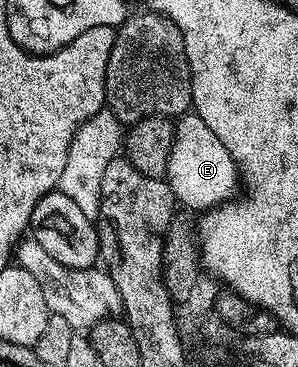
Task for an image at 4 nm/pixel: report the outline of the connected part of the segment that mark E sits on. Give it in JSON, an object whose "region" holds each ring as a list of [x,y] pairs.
{"region":[[[185,113],[175,120],[172,148],[168,158],[166,181],[176,195],[177,204],[207,209],[229,200],[238,187],[238,168],[231,151],[214,137],[214,129],[195,113]]]}

